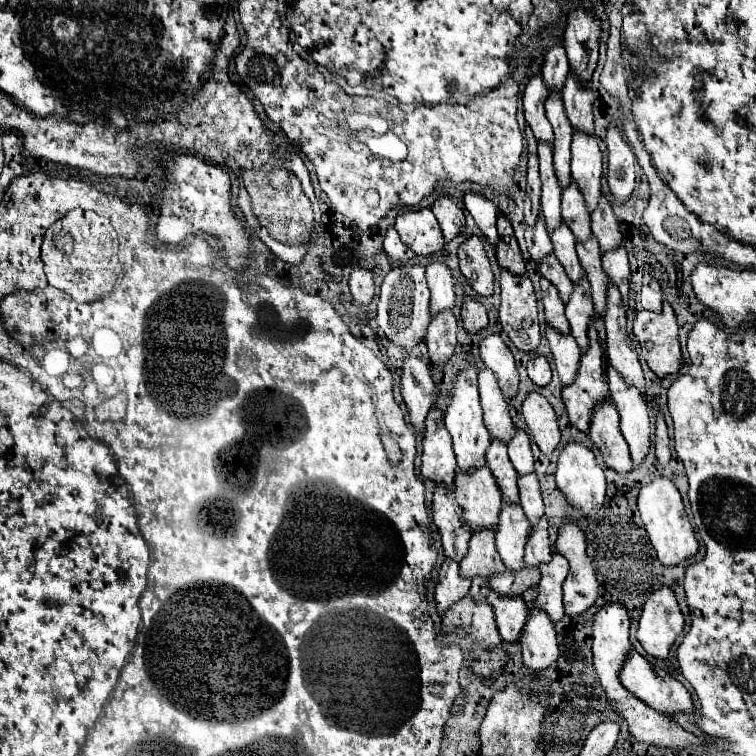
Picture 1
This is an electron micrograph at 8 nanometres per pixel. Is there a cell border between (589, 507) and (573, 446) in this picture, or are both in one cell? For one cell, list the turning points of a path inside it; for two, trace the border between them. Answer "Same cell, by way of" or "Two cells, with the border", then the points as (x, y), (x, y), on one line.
Same cell, by way of (589, 477)

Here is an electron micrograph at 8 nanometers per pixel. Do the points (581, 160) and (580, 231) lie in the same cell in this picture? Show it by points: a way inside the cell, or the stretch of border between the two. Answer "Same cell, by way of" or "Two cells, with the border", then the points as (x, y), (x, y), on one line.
Two cells, with the border (571, 180), (574, 180), (578, 184), (578, 187), (581, 187), (581, 190), (585, 195), (586, 205), (589, 207), (589, 210), (591, 212)

